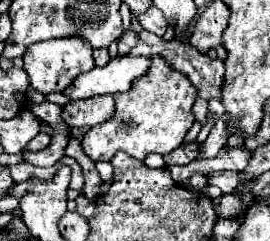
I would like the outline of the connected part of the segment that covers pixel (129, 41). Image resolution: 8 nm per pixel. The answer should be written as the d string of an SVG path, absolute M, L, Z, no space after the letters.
M130 26L124 34L122 34L122 38L118 40L118 54L120 56L126 56L128 52L130 52L130 48L134 48L136 44L138 44L138 32L134 30L134 26Z

